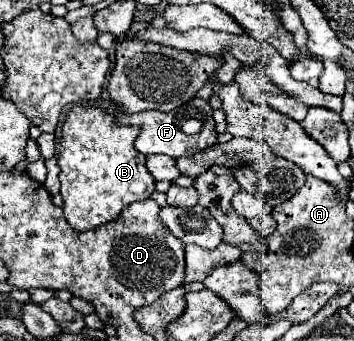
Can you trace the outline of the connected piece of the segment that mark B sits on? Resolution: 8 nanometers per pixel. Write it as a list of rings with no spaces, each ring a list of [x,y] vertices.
[[[73,106],[69,110],[61,132],[59,180],[63,212],[73,230],[85,232],[113,222],[129,204],[147,200],[155,192],[155,180],[145,168],[145,156],[133,146],[137,134],[137,126],[117,126],[115,118],[101,108]]]

